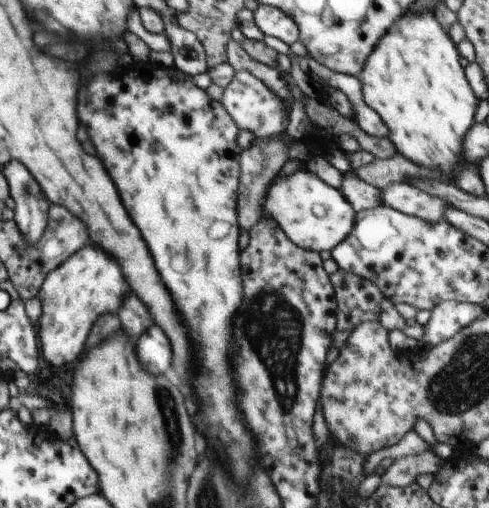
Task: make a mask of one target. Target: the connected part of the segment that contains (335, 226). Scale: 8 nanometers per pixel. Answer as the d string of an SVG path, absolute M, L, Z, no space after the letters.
M298 169L291 175L278 175L269 183L263 214L273 216L285 236L299 248L308 251L332 251L355 226L356 210L339 189L331 187L308 169Z

